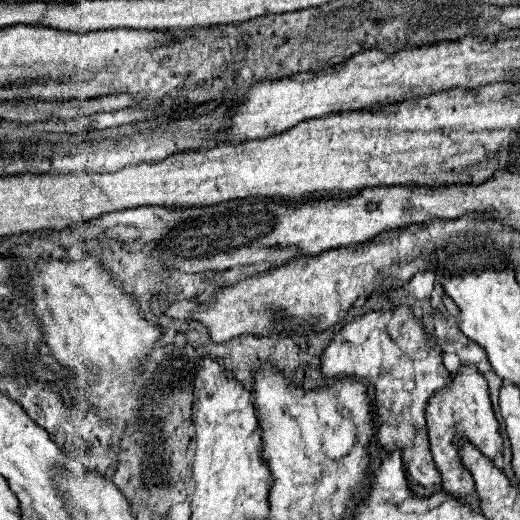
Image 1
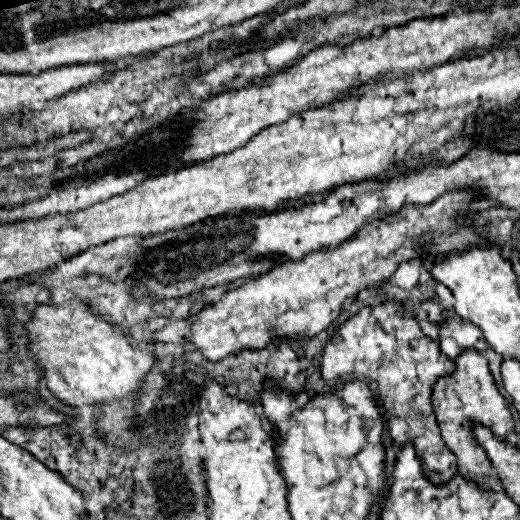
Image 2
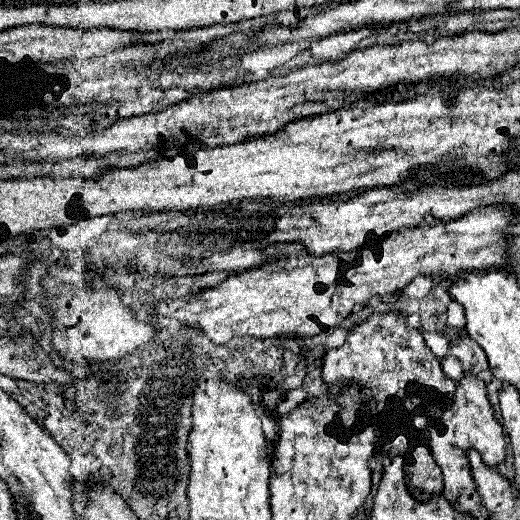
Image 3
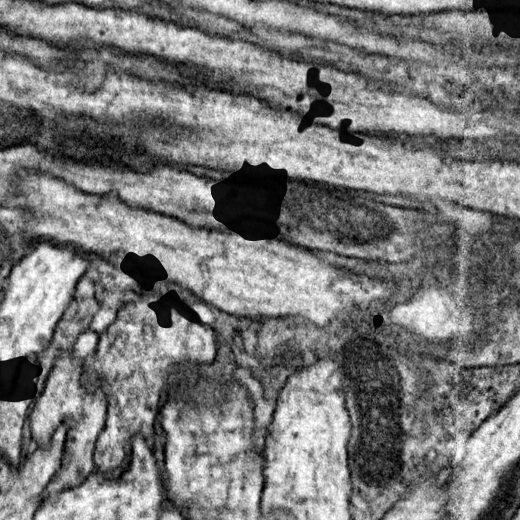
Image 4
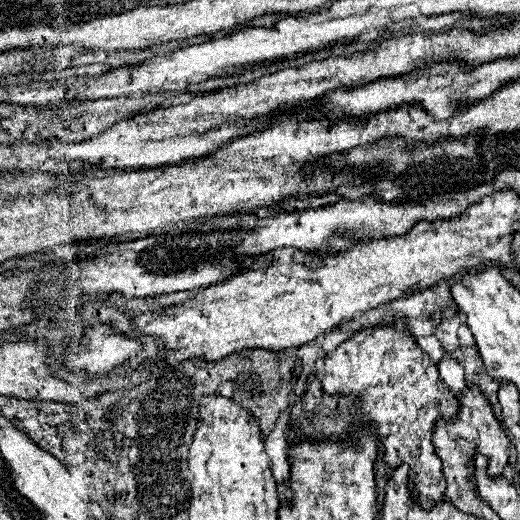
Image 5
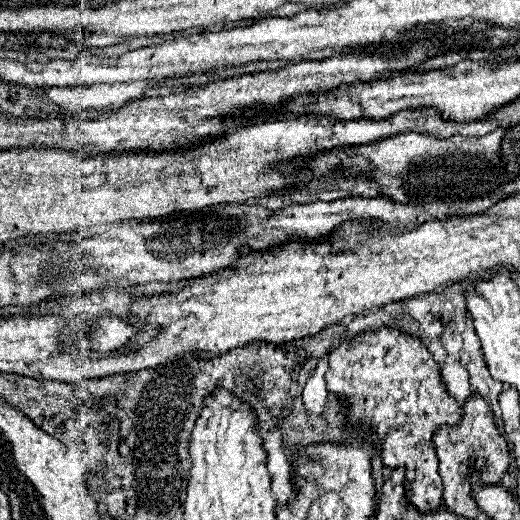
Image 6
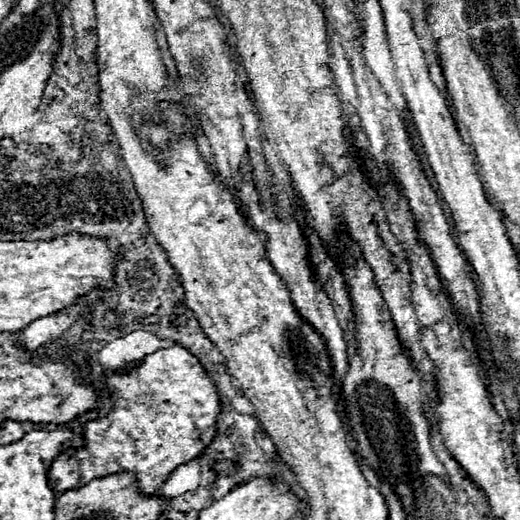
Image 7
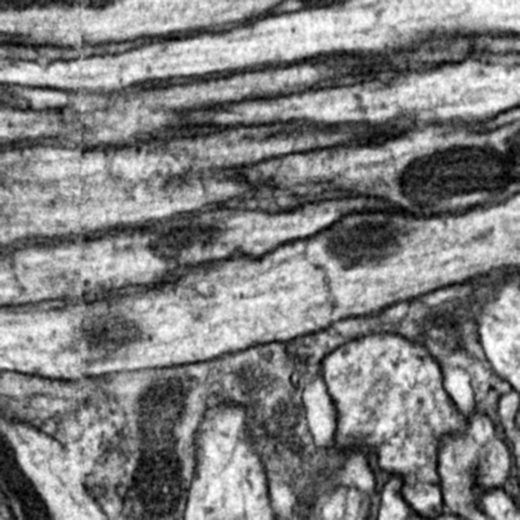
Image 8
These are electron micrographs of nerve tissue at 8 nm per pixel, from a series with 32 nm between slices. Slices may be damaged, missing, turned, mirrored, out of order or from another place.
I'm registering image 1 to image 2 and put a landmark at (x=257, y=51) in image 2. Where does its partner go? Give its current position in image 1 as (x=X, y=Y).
(x=306, y=43)

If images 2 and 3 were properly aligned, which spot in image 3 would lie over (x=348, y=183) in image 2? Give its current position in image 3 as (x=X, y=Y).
(x=376, y=187)

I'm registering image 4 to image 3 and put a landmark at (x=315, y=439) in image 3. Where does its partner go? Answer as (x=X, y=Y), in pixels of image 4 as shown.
(x=222, y=416)

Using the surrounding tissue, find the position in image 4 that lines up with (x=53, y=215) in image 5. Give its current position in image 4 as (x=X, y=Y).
(x=478, y=179)

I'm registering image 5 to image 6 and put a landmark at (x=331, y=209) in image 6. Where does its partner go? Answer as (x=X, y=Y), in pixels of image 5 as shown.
(x=320, y=214)

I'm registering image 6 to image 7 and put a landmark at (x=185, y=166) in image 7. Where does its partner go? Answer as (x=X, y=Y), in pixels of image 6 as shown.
(x=152, y=313)

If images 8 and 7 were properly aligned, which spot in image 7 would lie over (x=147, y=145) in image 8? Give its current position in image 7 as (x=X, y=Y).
(x=347, y=125)

